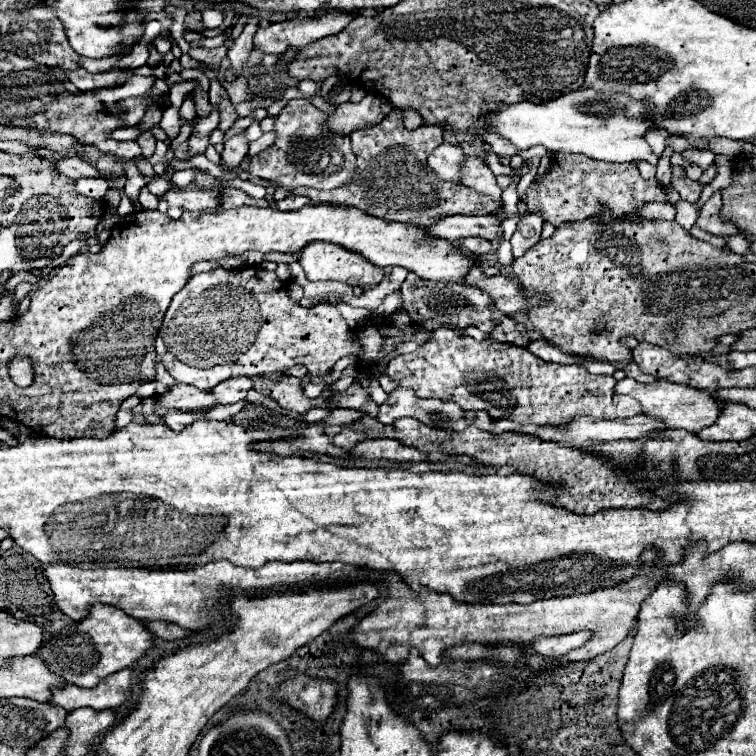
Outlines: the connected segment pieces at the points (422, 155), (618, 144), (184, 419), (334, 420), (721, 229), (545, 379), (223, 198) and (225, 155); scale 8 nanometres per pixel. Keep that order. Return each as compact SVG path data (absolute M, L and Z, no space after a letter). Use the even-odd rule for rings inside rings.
M394 108L380 124L350 134L352 150L358 158L356 174L352 180L336 190L322 192L314 188L296 188L292 194L308 196L314 202L332 202L344 204L358 210L364 210L376 218L410 222L428 226L438 218L450 214L494 214L500 208L500 202L490 200L488 196L464 186L440 180L428 166L426 158L436 146L444 142L444 130L440 126L418 126L408 130L404 126L404 112Z
M576 90L564 96L558 96L556 100L548 100L544 104L534 102L516 102L516 104L498 104L496 110L482 110L476 118L480 124L480 134L498 134L506 140L510 140L518 150L526 150L532 146L542 144L550 152L580 152L594 160L606 160L606 162L640 162L646 160L650 164L658 162L658 156L652 154L650 146L644 142L644 132L652 128L652 124L644 122L646 106L644 102L636 102L628 98L626 94L606 94L606 92L594 92L594 90Z
M208 408L194 410L194 412L180 412L180 410L170 410L170 412L166 412L166 416L164 416L164 424L166 424L166 426L170 426L172 430L182 430L184 426L192 424L194 420L206 418L206 412L208 412Z
M334 408L327 417L328 419L325 419L325 424L328 424L328 426L351 424L360 419L362 414L361 411L354 409Z
M717 191L710 196L710 200L702 206L702 210L698 212L698 220L696 220L696 226L704 232L710 232L710 234L718 234L718 236L724 236L724 234L738 234L736 228L732 224L726 224L726 222L720 222L720 206L722 206L721 192Z
M436 328L432 338L424 342L416 352L396 356L388 362L386 374L398 386L412 388L418 398L438 398L444 402L456 402L462 410L486 410L492 418L506 418L520 424L538 424L538 426L556 426L566 424L580 416L594 416L594 418L628 418L630 414L636 416L640 412L640 404L630 396L616 396L614 394L614 376L594 376L582 364L554 364L544 362L542 358L534 356L530 350L496 342L496 340L482 340L476 342L470 336L460 336L450 328Z
M224 188L220 190L220 210L228 210L228 208L238 208L244 204L258 204L258 206L270 206L272 202L266 198L252 198L250 194L246 194L240 188Z
M242 130L226 140L222 150L222 160L228 168L236 168L246 154L248 154L248 138L246 138L246 130Z

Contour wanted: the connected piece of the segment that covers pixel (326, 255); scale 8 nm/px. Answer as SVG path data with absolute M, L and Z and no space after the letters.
M308 244L302 248L298 262L308 280L338 280L348 286L364 288L384 278L382 268L336 244Z

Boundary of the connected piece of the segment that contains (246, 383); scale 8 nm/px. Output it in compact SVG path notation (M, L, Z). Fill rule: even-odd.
M234 376L230 380L220 382L210 390L210 394L216 398L218 404L236 404L244 400L246 392L252 388L252 382L248 376Z

